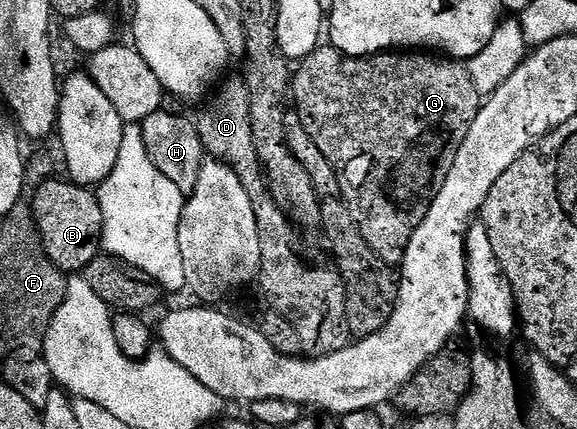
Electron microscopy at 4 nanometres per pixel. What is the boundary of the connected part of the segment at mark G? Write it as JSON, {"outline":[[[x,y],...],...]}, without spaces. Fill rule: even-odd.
{"outline":[[[330,43],[320,44],[308,57],[298,62],[291,78],[290,96],[293,98],[294,112],[299,114],[305,131],[313,138],[313,143],[321,147],[325,159],[333,163],[333,171],[337,171],[339,180],[339,195],[349,207],[349,215],[353,215],[353,223],[357,223],[357,231],[385,259],[392,267],[398,266],[403,260],[405,251],[409,247],[409,239],[413,239],[413,231],[417,231],[419,224],[425,219],[433,199],[437,199],[437,191],[445,183],[449,175],[449,167],[453,167],[453,159],[457,159],[457,151],[461,151],[461,143],[465,143],[465,135],[469,135],[469,127],[473,127],[473,119],[477,119],[481,95],[477,87],[473,87],[473,79],[469,75],[466,64],[462,60],[452,59],[446,55],[432,55],[427,51],[388,51],[373,53],[370,57],[350,57],[336,49]]]}

